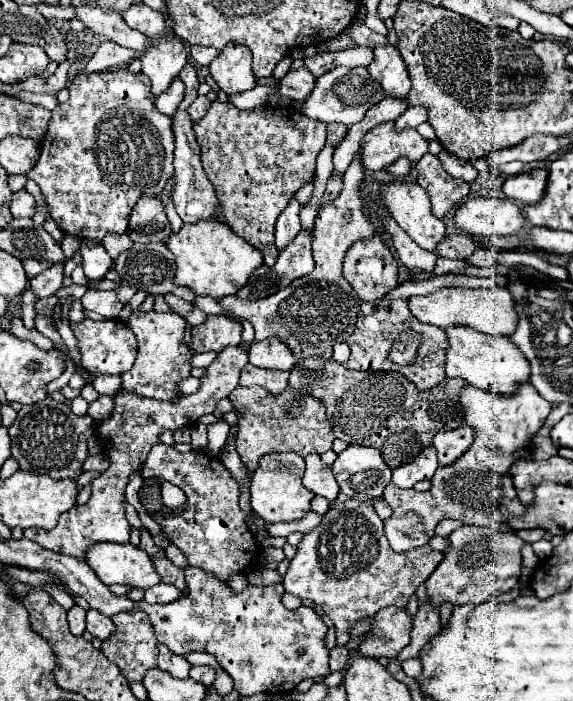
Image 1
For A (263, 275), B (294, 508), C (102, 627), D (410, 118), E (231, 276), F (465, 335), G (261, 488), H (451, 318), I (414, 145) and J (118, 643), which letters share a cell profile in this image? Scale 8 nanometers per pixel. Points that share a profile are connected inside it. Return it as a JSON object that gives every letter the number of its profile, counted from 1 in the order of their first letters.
{"A":1,"B":2,"C":3,"D":4,"E":5,"F":6,"G":2,"H":7,"I":8,"J":9}

